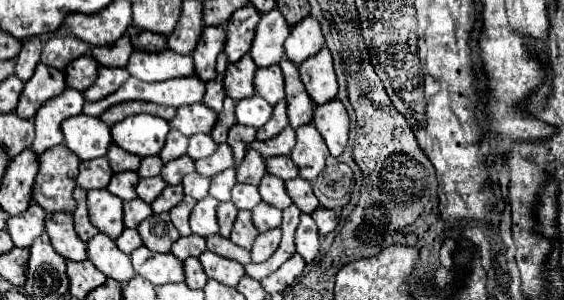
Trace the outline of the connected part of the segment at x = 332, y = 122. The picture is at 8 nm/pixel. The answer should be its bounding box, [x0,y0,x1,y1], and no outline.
[314,100,348,158]

